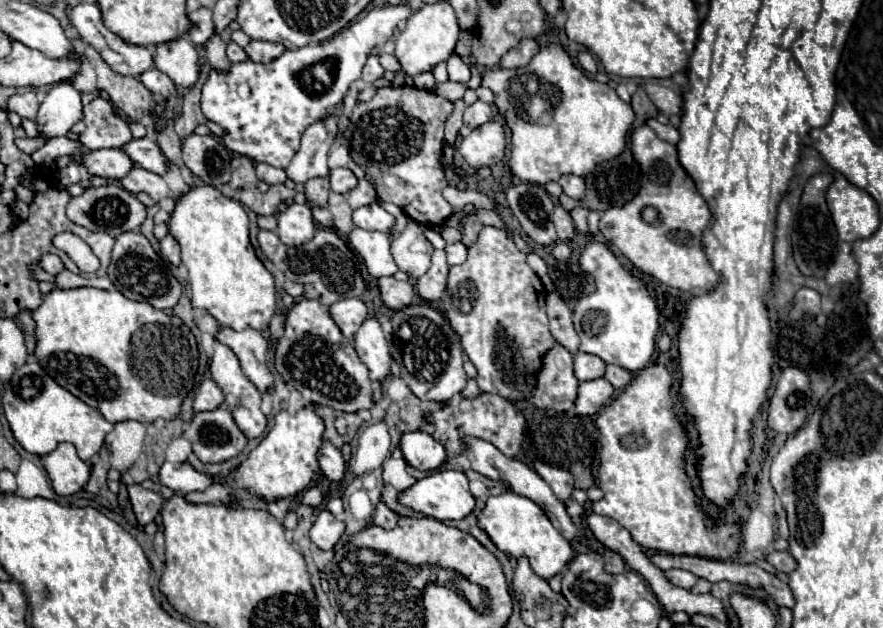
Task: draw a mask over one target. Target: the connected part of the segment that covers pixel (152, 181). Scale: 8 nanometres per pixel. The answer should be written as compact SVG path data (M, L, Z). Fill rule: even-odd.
M141 166L133 168L123 180L121 180L123 188L137 194L137 192L145 192L149 194L155 202L159 202L161 198L175 198L175 194L169 190L167 182L159 176L159 174L153 174Z

